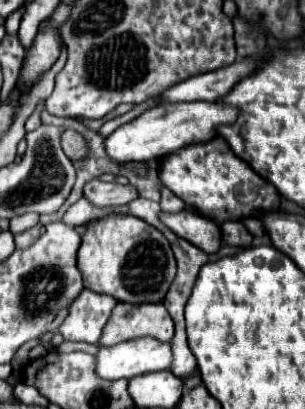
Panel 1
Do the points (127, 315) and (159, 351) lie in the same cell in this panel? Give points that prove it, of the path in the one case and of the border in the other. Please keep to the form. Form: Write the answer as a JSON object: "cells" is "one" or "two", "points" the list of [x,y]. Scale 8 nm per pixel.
{"cells":"two","points":[[99,346],[113,346],[114,344],[120,342],[134,340],[134,338],[141,337],[152,337],[160,342],[171,343]]}

